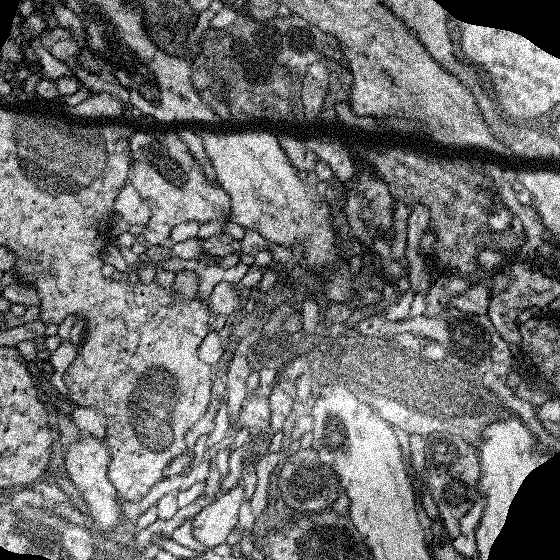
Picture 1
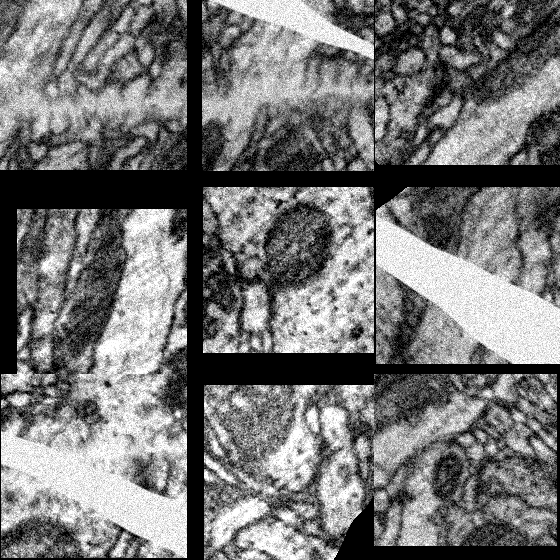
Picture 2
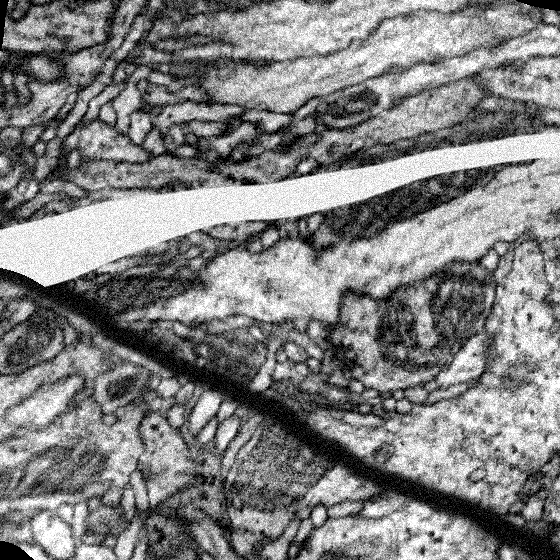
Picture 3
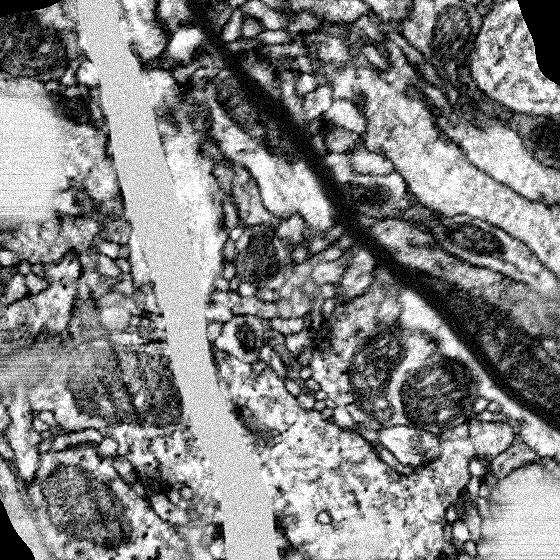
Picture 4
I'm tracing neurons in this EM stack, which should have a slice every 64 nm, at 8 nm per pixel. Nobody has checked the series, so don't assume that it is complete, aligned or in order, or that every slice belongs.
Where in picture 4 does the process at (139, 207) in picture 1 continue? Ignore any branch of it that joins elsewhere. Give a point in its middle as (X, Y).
(410, 446)

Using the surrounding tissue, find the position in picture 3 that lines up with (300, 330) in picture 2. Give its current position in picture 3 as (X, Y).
(456, 426)

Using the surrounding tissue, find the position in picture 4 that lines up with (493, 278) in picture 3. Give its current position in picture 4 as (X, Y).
(466, 417)

